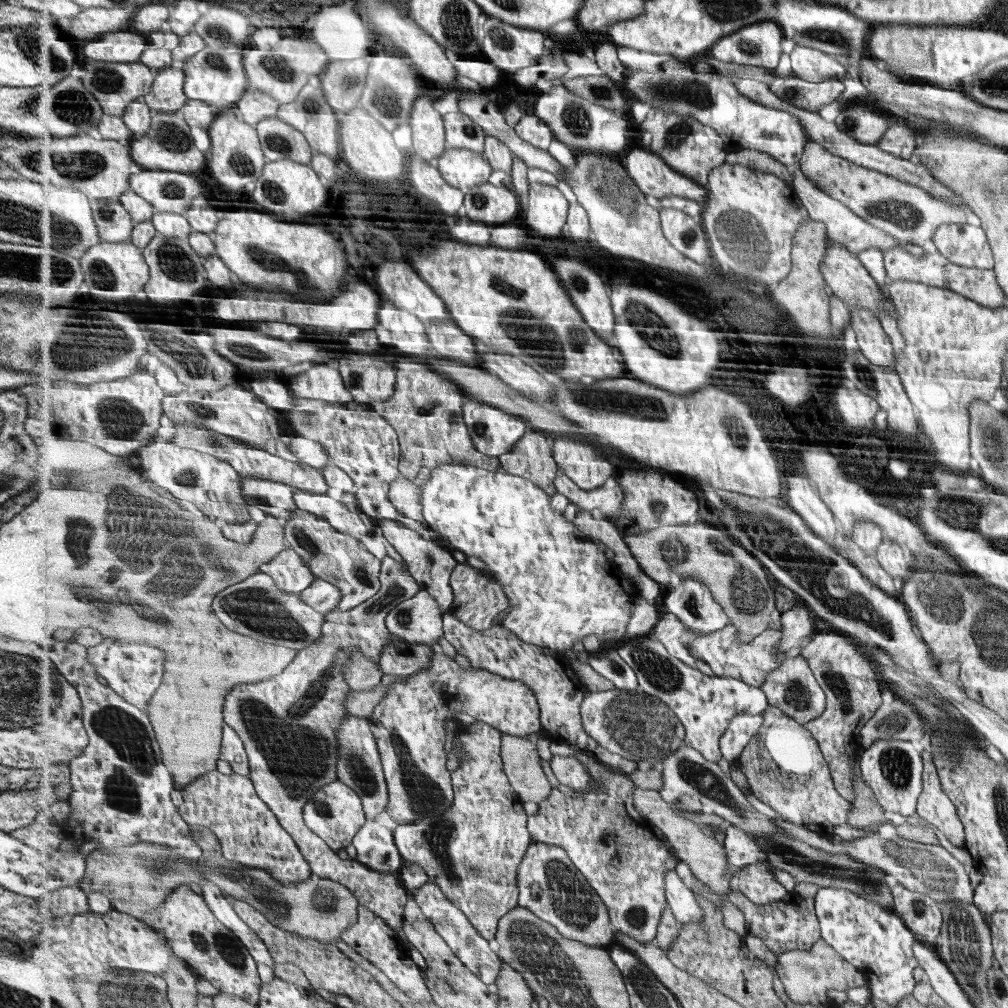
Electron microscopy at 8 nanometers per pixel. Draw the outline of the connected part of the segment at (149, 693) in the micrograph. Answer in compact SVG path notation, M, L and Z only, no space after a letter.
M107 638L107 640L103 639L101 644L89 648L88 660L93 662L97 672L107 680L107 685L111 686L115 692L120 693L125 700L139 706L143 712L149 715L149 702L155 696L155 692L163 680L165 654L161 650Z

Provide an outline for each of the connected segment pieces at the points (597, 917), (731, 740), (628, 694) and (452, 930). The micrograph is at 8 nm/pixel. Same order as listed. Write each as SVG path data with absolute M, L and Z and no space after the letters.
M533 839L517 874L520 885L518 906L529 908L555 926L567 939L603 948L615 942L616 929L611 922L607 905L563 847Z
M741 712L731 720L728 732L721 738L725 758L730 764L737 762L749 744L754 742L764 722L765 715L751 716L749 712Z
M621 689L590 692L581 707L584 726L602 748L625 759L645 762L645 768L659 766L672 756L686 738L686 730L676 712L657 696Z
M428 879L417 888L417 890L411 891L410 894L419 903L425 916L433 921L435 928L456 953L456 956L465 963L476 976L479 976L479 979L484 984L495 984L499 979L504 962L501 960L499 952L495 952L495 950L489 948L489 942L484 936L481 936L479 930L471 924L471 920L469 920L467 914L460 908L457 908L433 880Z

